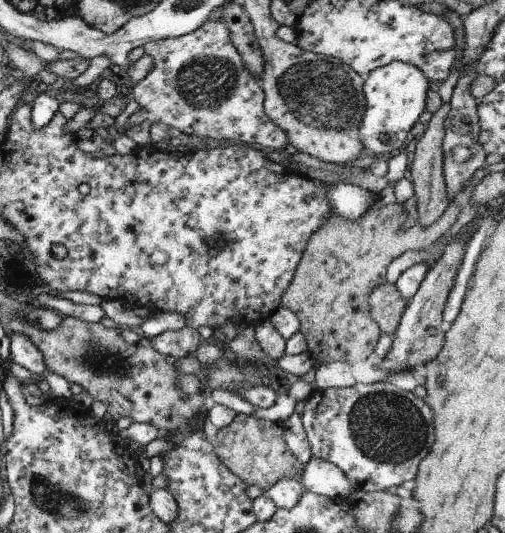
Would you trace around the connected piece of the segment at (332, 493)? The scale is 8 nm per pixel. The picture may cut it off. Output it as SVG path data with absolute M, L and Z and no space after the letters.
M310 458L301 469L299 482L308 491L327 499L345 500L355 490L342 473L325 460Z

